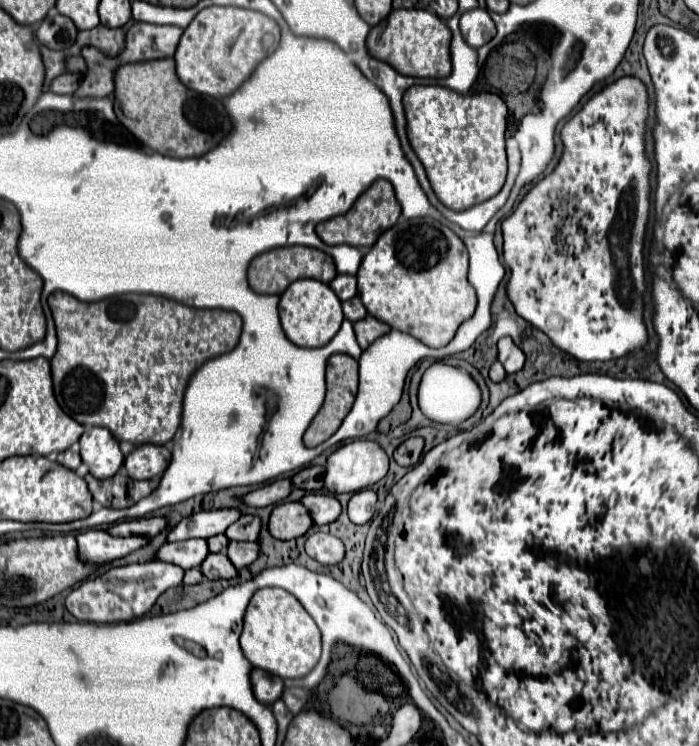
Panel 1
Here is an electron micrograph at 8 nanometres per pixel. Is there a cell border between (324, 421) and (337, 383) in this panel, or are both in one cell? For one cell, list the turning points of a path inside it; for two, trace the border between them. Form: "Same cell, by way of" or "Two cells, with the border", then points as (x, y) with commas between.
Same cell, by way of (336, 402)

